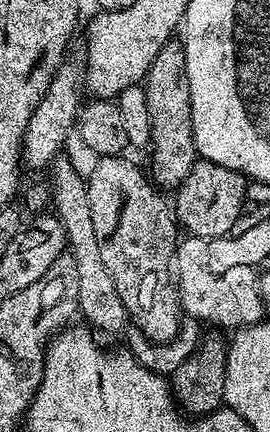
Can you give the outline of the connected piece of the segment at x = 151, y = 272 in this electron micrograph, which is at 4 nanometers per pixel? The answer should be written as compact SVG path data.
M119 155L103 156L92 161L93 169L87 172L85 181L91 226L95 228L95 238L99 242L99 255L103 258L103 266L107 266L107 274L115 278L115 290L119 290L119 298L126 313L131 317L132 327L134 324L147 339L153 339L153 342L171 341L177 335L183 317L181 301L178 300L171 283L171 265L179 243L179 228L170 205L165 205L164 198L160 196L162 193L154 187L150 177L146 173L145 177L131 161L125 159L124 155Z

